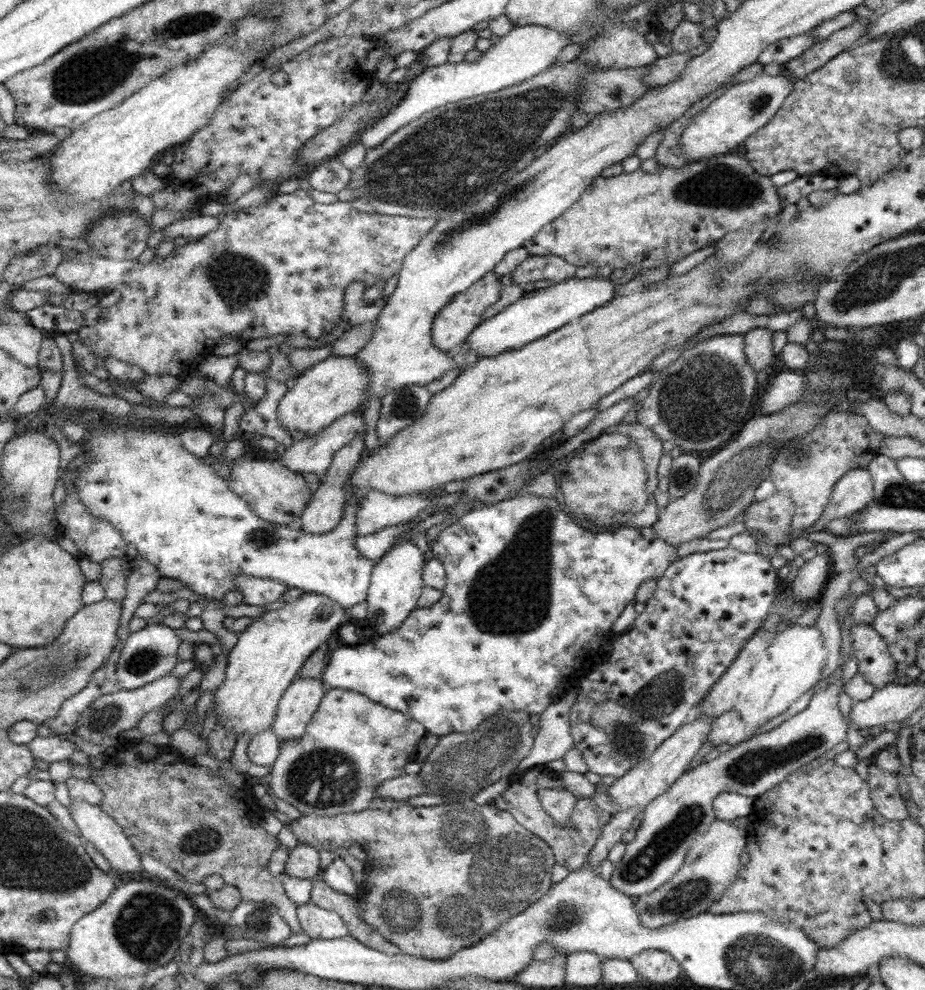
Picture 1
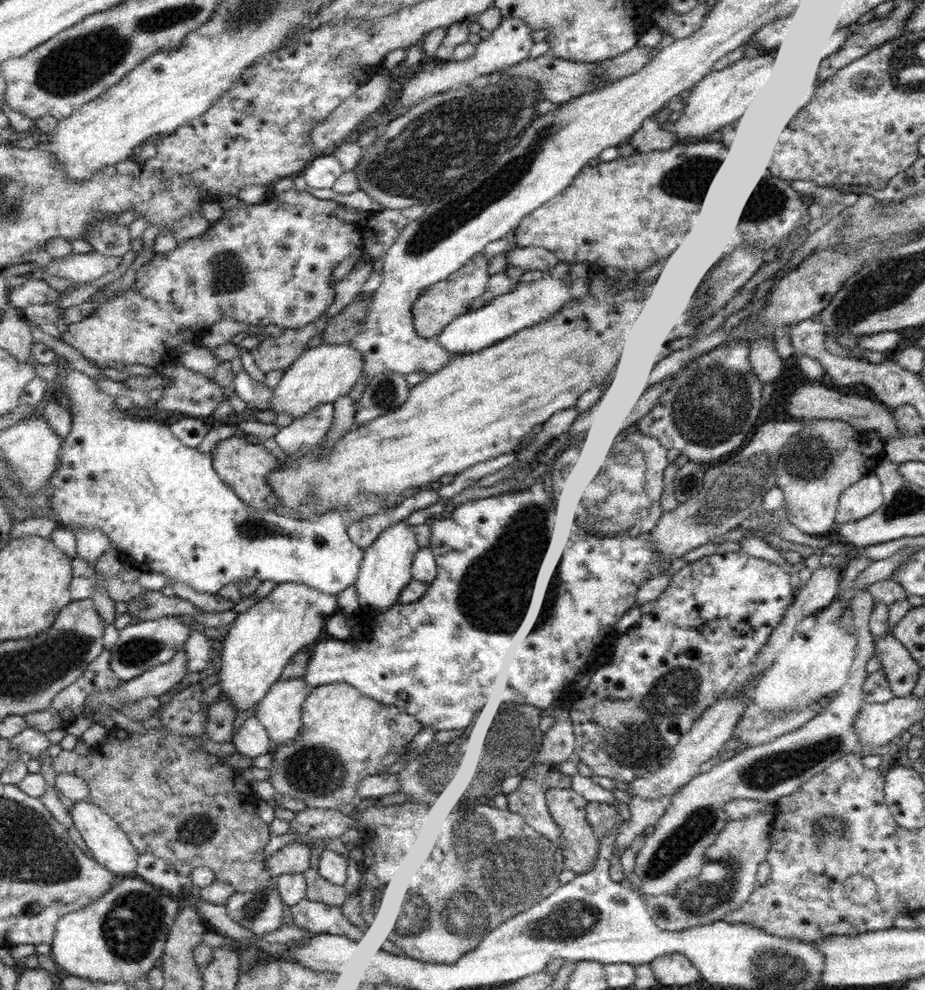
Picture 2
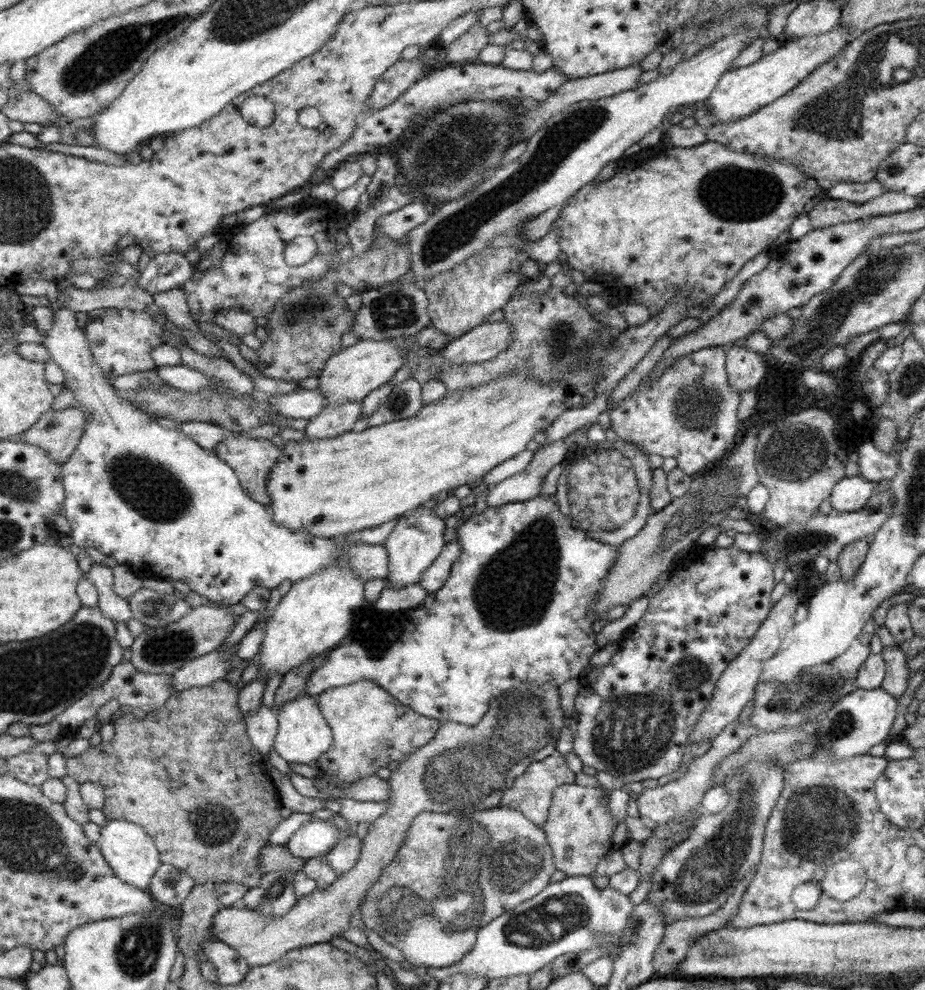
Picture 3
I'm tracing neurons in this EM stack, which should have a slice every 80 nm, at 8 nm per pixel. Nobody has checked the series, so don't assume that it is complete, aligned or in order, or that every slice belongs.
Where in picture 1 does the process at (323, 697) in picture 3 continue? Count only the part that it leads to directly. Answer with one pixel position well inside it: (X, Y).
(353, 745)

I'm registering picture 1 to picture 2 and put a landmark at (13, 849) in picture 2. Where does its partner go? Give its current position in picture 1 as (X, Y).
(26, 855)

